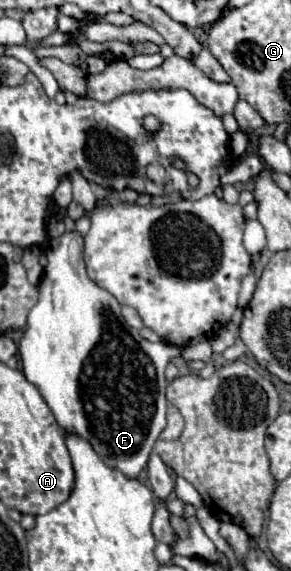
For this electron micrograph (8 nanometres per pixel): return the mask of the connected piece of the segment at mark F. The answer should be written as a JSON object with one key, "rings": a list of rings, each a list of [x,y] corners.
{"rings":[[[64,232],[48,242],[48,264],[38,284],[40,298],[28,314],[28,326],[20,340],[22,368],[24,376],[44,396],[60,428],[88,440],[104,464],[134,480],[146,468],[152,446],[166,428],[168,402],[164,392],[168,382],[164,370],[172,358],[180,356],[180,348],[168,342],[152,344],[144,340],[136,328],[128,326],[120,314],[118,300],[88,278],[82,252],[84,240],[78,232]]]}

